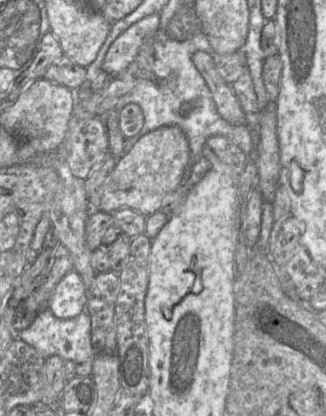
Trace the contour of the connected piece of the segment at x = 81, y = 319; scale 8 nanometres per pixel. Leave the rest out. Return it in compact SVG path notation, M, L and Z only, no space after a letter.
M44 309L37 314L28 328L19 333L18 338L32 346L45 359L56 355L64 361L92 361L93 365L96 355L91 344L91 319L88 313L81 312L71 319L59 319L49 309Z

